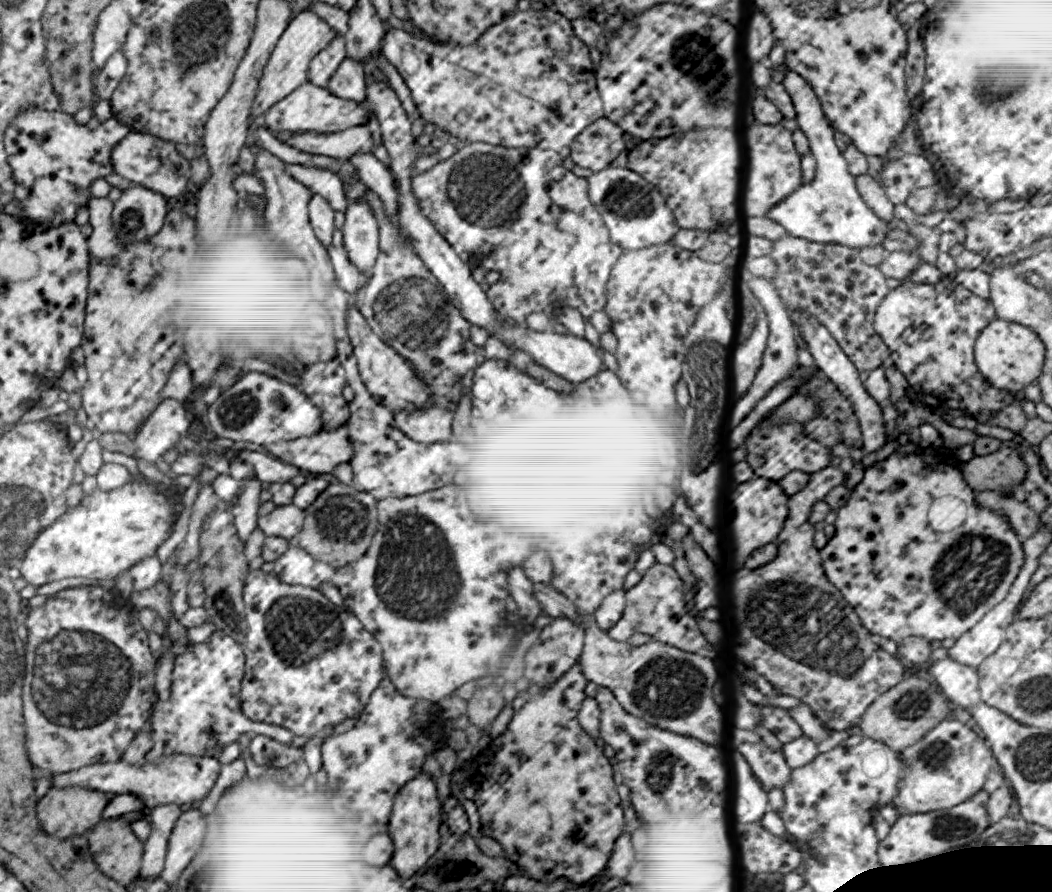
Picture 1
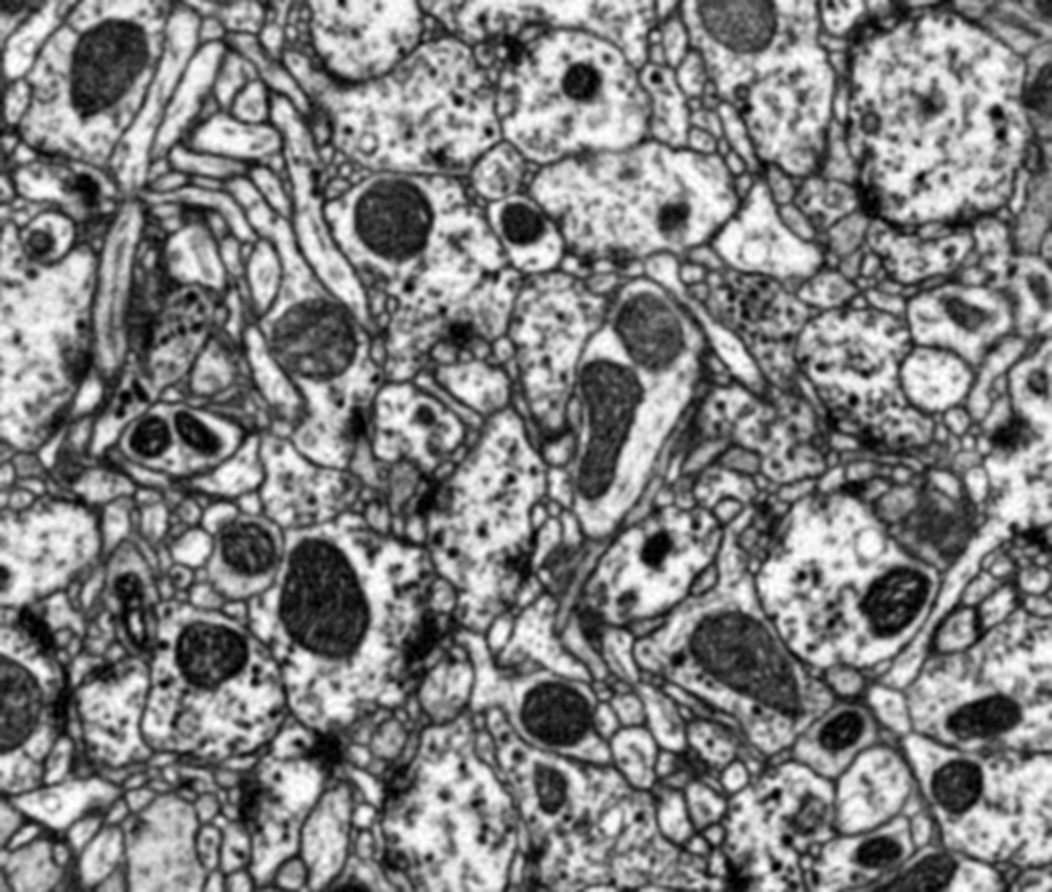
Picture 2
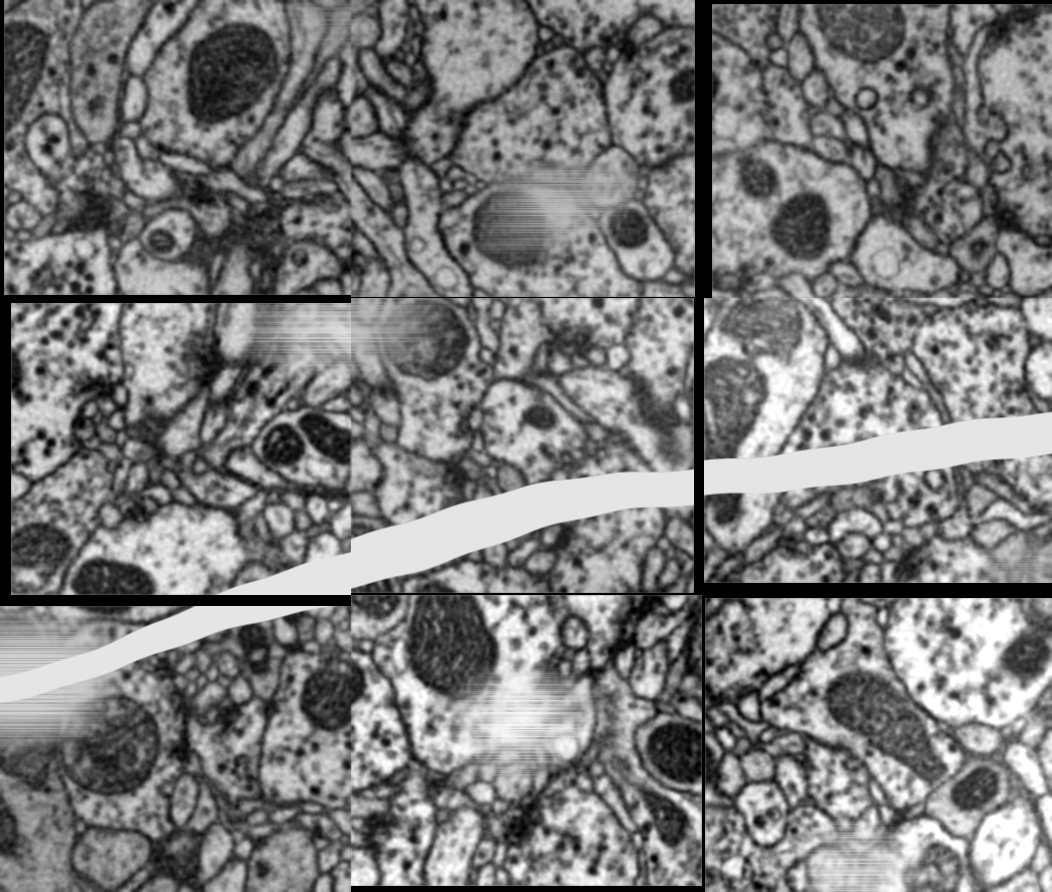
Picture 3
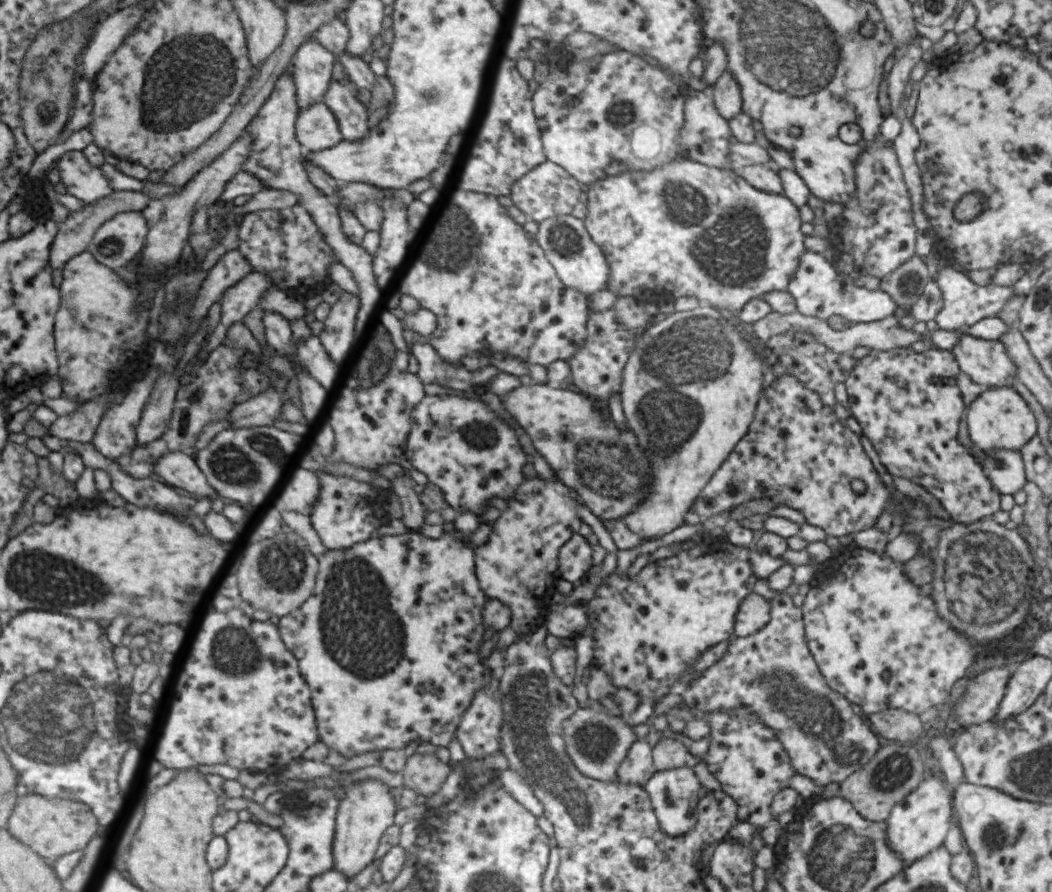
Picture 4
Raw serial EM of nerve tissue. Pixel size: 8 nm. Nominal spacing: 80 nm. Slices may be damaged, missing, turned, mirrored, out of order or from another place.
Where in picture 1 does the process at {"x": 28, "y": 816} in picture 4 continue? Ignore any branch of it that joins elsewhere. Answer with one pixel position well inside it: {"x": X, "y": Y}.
{"x": 72, "y": 812}

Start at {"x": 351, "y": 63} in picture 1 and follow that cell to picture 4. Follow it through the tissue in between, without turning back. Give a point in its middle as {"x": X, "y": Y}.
{"x": 317, "y": 129}

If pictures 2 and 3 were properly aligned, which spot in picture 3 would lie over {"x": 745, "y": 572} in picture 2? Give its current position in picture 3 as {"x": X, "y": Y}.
{"x": 871, "y": 626}

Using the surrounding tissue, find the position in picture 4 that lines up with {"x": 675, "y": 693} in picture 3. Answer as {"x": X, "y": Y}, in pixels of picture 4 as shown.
{"x": 589, "y": 684}

